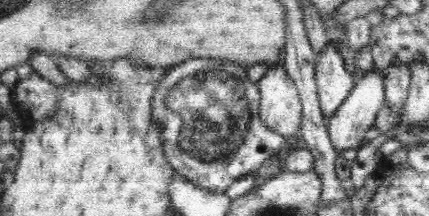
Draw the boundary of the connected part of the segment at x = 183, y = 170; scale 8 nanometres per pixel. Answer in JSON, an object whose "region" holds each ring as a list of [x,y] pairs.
{"region":[[[192,58],[170,67],[157,83],[153,93],[152,121],[161,125],[161,138],[166,160],[175,173],[208,191],[226,191],[236,179],[258,171],[262,163],[280,151],[282,135],[269,131],[258,113],[260,87],[248,79],[246,66],[214,58]]]}

